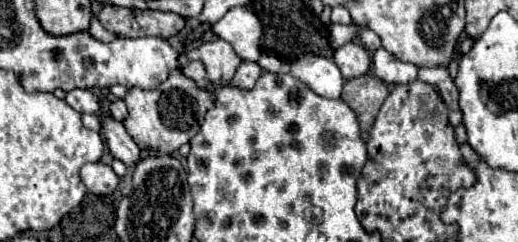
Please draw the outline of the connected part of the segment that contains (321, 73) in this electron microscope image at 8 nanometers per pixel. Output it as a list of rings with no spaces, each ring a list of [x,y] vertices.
[[[303,55],[291,65],[291,75],[303,81],[311,91],[315,91],[321,97],[337,99],[341,95],[343,77],[339,67],[319,55]]]

